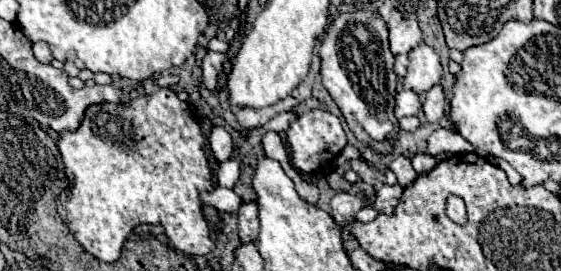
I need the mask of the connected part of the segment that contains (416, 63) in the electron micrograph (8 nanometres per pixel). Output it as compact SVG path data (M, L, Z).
M420 42L414 50L410 50L410 66L406 72L406 88L414 90L418 96L424 96L434 84L442 78L442 64L438 52Z

